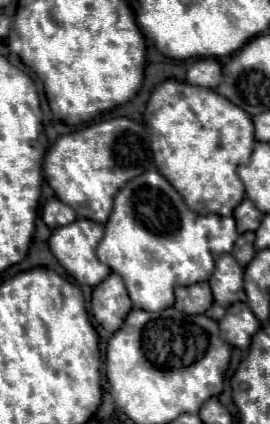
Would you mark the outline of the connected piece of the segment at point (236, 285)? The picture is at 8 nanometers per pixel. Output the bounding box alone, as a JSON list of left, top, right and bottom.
[209,253,245,307]

